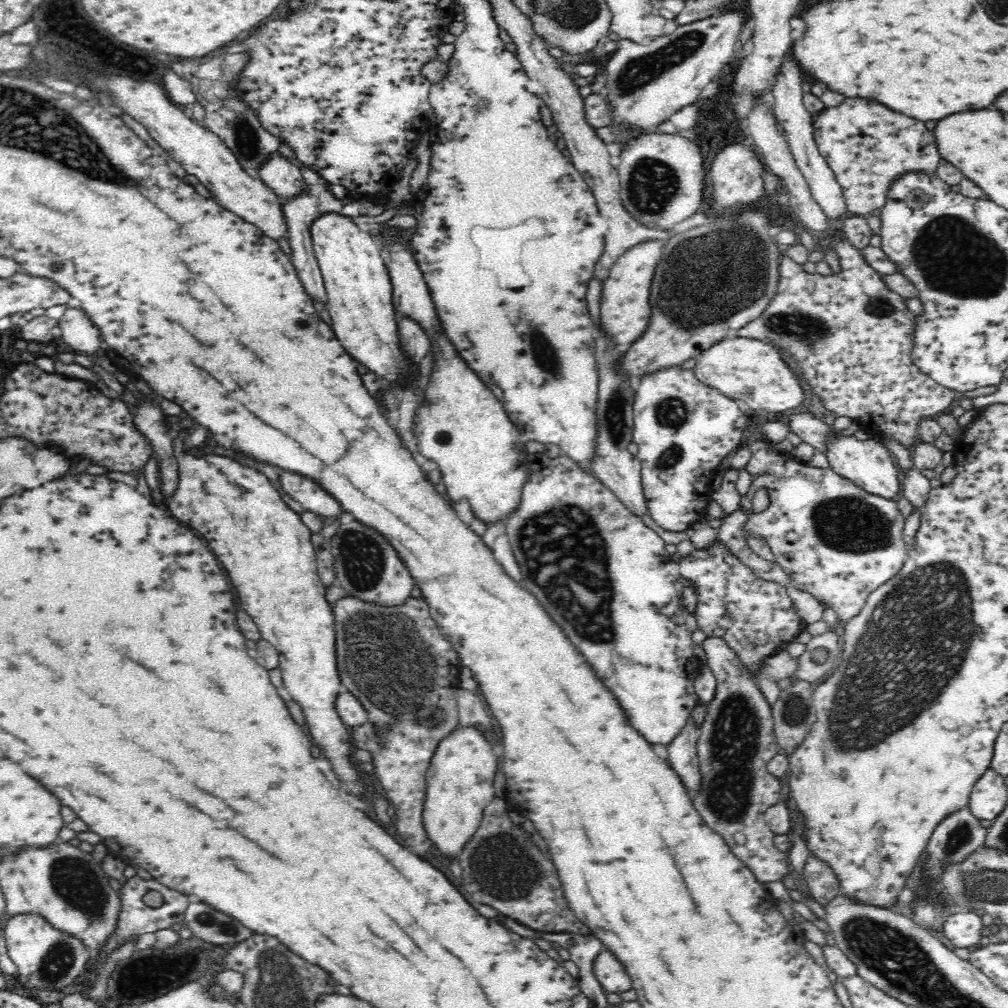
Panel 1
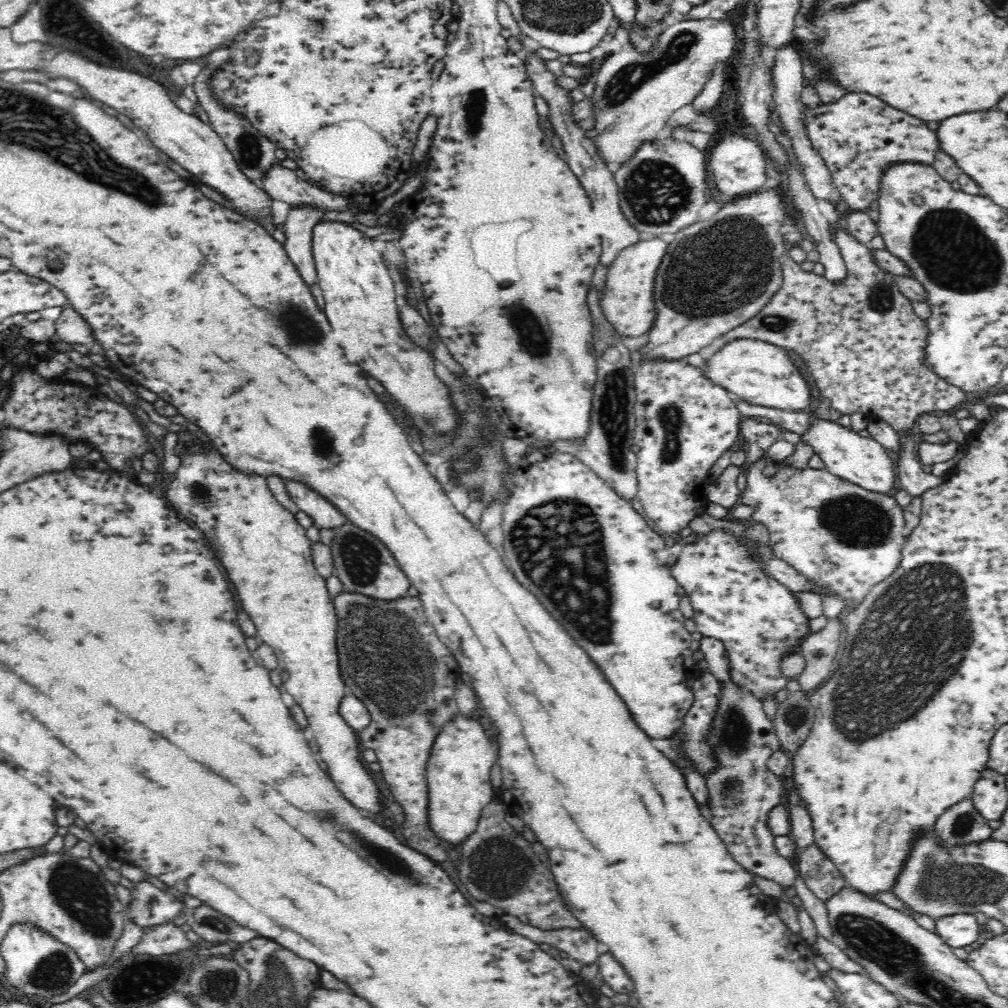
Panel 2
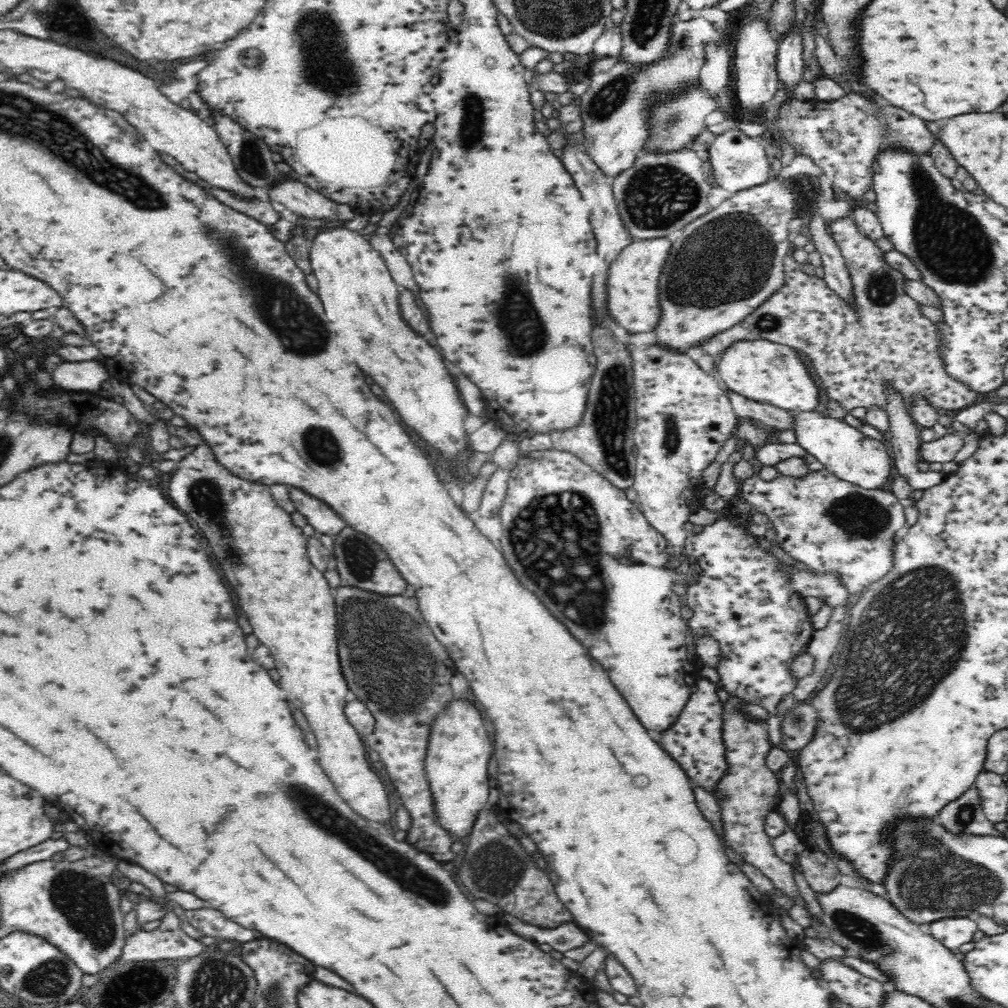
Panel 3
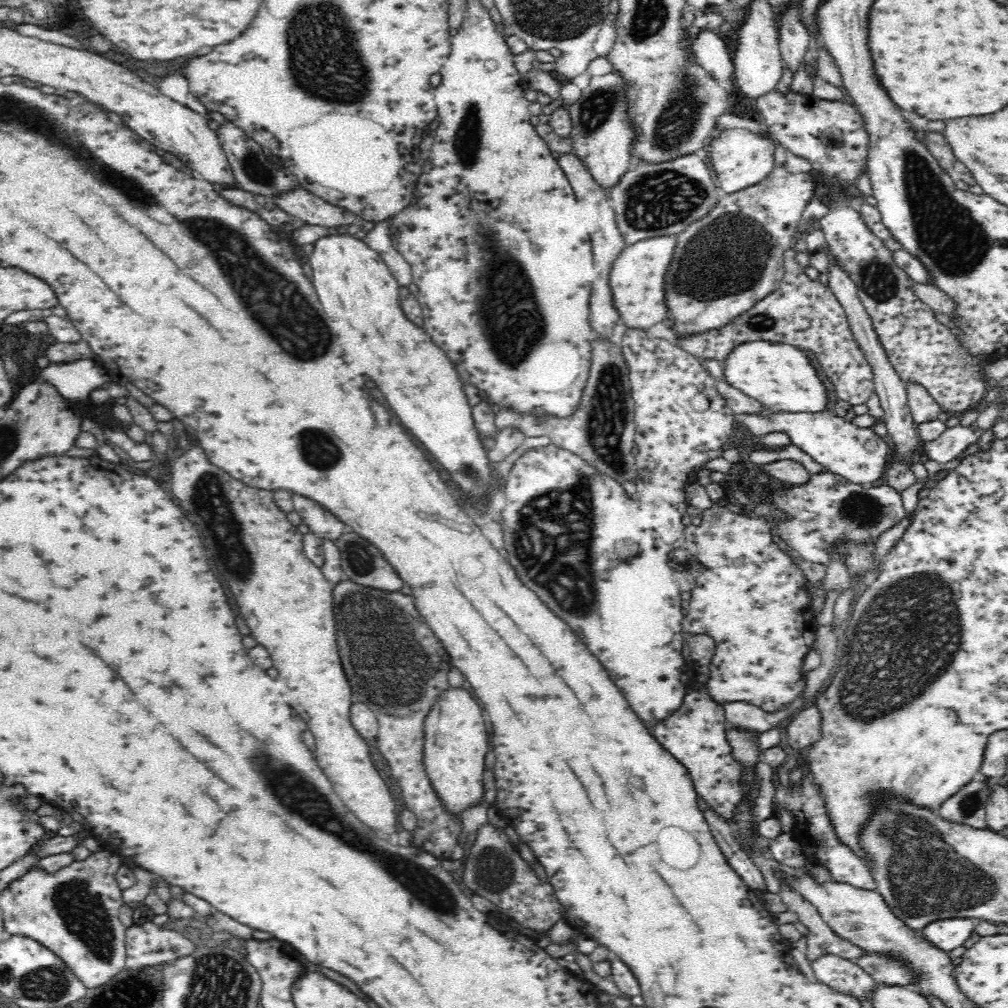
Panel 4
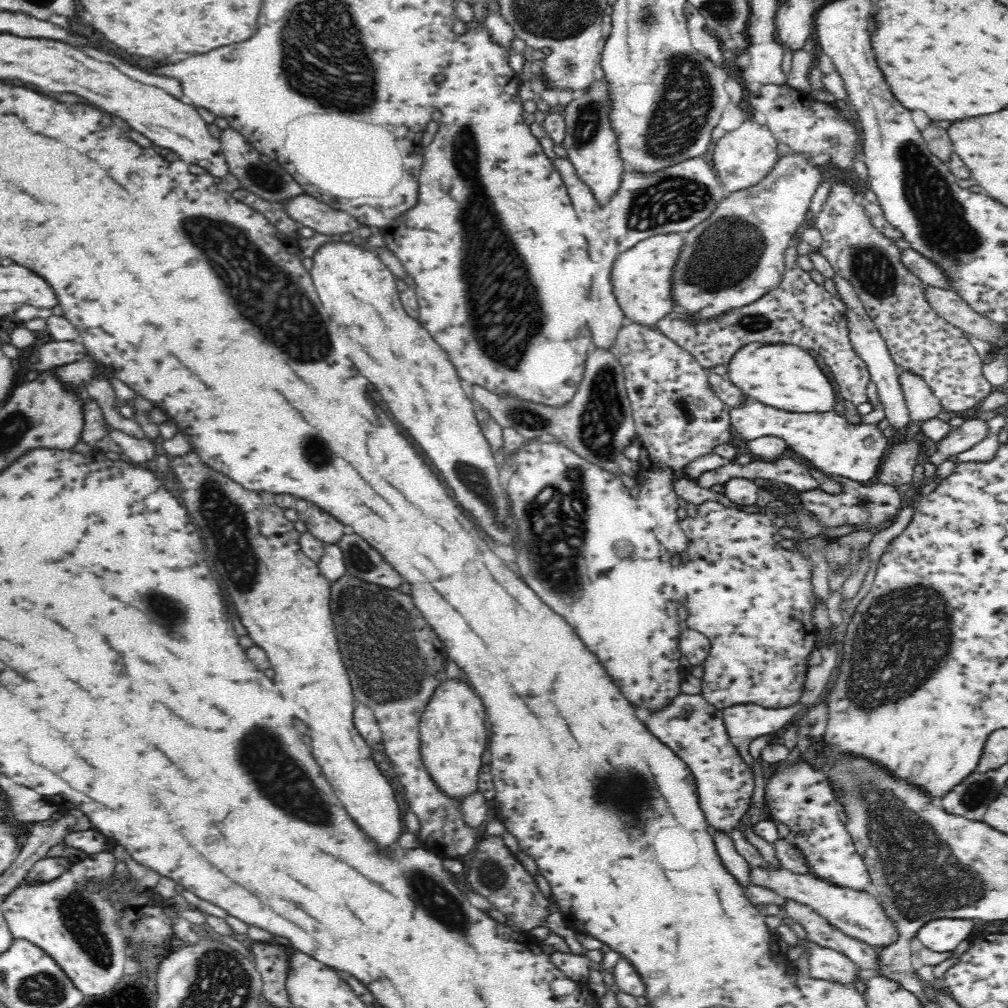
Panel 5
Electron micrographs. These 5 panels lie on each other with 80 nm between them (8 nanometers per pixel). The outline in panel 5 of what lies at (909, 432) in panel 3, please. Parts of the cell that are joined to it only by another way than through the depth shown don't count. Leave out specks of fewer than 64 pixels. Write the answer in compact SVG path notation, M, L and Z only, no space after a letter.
M838 275L834 278L834 284L840 295L840 299L842 299L842 302L848 309L847 327L851 345L859 354L859 357L867 364L870 379L876 384L879 398L882 399L882 403L884 403L885 418L890 422L890 426L892 426L894 430L901 430L911 421L902 396L900 383L898 383L898 376L900 376L901 369L892 360L884 337L879 333L875 322L870 319L867 310L863 308L862 302L856 297L853 288L851 288L844 279L840 279Z

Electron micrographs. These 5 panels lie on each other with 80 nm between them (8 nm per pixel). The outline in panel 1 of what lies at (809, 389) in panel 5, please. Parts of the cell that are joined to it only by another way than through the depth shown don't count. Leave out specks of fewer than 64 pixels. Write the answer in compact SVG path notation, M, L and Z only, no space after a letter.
M744 337L722 339L704 350L696 359L697 364L693 370L700 381L734 400L746 402L750 410L781 413L804 404L804 388L798 376L782 360L776 347L766 341Z

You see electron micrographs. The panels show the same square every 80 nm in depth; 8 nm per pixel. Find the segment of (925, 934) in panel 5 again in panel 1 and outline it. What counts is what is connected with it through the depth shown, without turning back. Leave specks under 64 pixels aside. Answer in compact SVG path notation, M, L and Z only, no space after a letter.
M973 911L948 915L943 920L941 933L956 948L968 948L985 942L982 935L983 924L980 915Z

